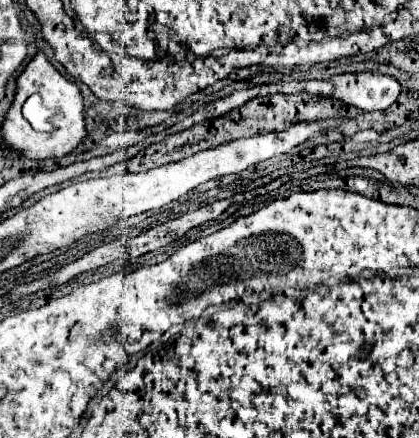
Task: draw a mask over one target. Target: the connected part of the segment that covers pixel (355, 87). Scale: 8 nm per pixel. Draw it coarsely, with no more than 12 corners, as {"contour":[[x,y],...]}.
{"contour":[[379,71],[251,85],[229,95],[229,111],[257,95],[315,93],[381,111],[401,83]]}

